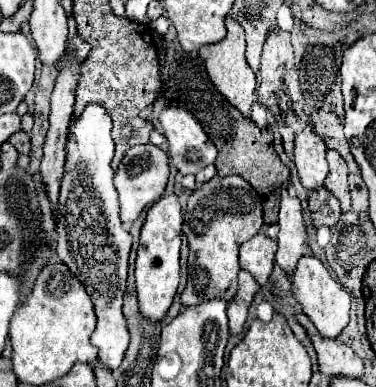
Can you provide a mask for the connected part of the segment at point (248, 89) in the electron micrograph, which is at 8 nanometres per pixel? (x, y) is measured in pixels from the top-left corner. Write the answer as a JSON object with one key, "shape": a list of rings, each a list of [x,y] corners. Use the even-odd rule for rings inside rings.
{"shape":[[[228,16],[228,34],[222,42],[218,44],[210,44],[200,48],[200,58],[204,60],[206,72],[212,80],[212,84],[216,86],[216,90],[234,106],[242,112],[242,116],[250,116],[250,106],[254,102],[254,88],[256,88],[256,80],[254,80],[254,72],[250,70],[250,66],[246,64],[244,58],[244,30],[242,26]]]}

